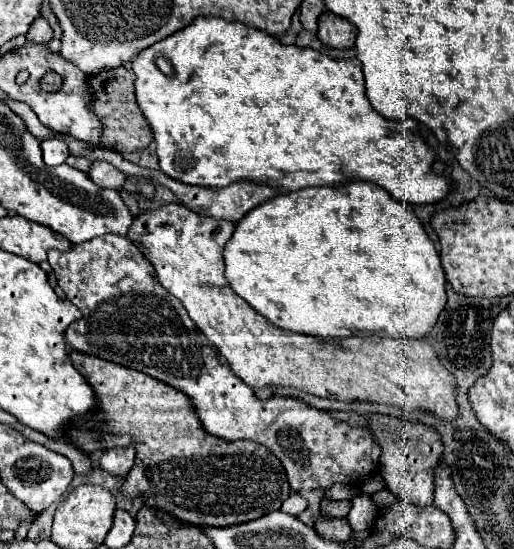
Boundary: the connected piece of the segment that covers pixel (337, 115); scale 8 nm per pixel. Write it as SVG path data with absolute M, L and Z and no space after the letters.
M197 17L193 23L183 27L181 31L169 35L167 39L155 43L153 47L141 51L133 59L133 73L135 73L135 93L137 103L147 117L153 137L157 143L157 157L159 157L159 169L169 175L171 179L177 179L187 185L199 185L199 187L225 187L235 181L247 179L253 183L269 185L279 191L297 191L303 187L317 187L317 185L335 185L335 183L351 183L351 181L371 181L385 191L389 191L395 199L409 203L409 205L429 205L439 203L443 197L455 191L455 183L443 175L437 175L431 171L431 165L435 161L435 151L415 133L403 131L402 123L389 121L381 117L365 97L365 85L363 85L363 73L361 73L361 61L353 59L331 59L329 55L309 49L309 47L297 47L297 45L283 45L273 35L261 33L253 27L247 27L243 23L229 23L219 17Z

